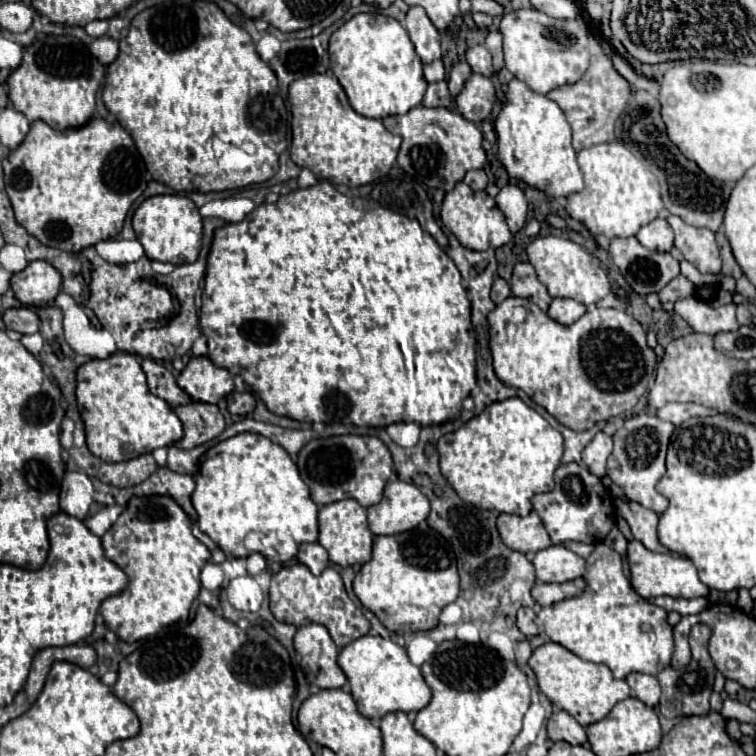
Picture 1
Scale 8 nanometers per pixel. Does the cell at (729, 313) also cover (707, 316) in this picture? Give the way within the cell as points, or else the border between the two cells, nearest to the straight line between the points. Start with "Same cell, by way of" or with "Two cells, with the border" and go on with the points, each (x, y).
Same cell, by way of (720, 322)

